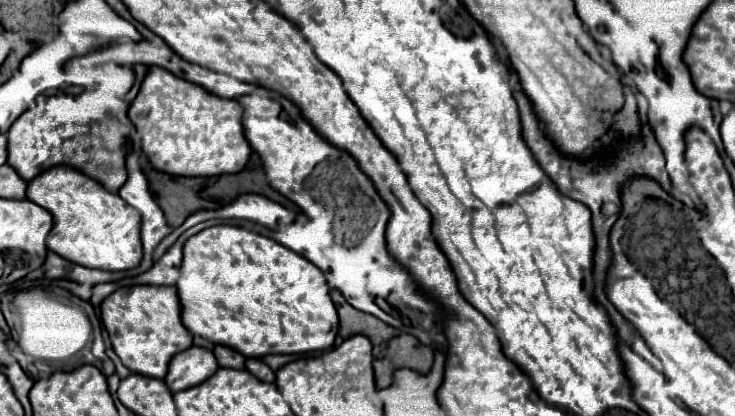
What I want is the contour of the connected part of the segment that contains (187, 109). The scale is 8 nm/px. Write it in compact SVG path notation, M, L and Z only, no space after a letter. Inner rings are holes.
M149 67L135 101L129 105L129 119L141 135L141 147L153 167L169 175L239 173L251 153L241 133L241 105L235 99L217 97L161 67Z

